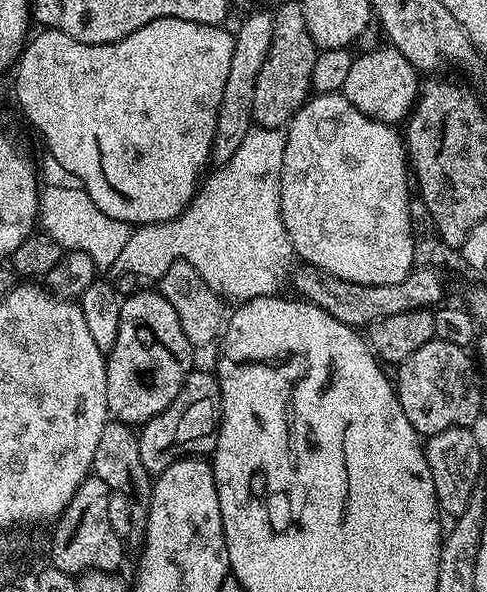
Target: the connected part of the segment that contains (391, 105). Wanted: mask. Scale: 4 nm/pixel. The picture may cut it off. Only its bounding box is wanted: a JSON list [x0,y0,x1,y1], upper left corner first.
[341,45,420,125]

